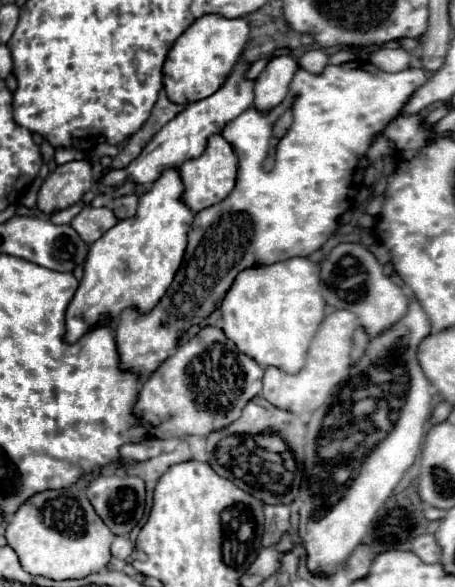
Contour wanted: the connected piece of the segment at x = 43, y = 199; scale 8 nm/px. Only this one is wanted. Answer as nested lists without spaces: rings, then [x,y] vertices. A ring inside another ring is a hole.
[[[69,161],[59,165],[41,185],[37,195],[37,207],[51,215],[53,211],[67,209],[75,205],[83,193],[87,193],[93,185],[93,167],[89,161]]]

